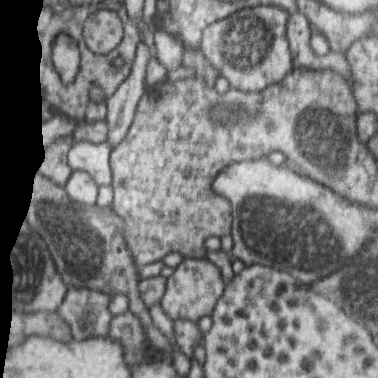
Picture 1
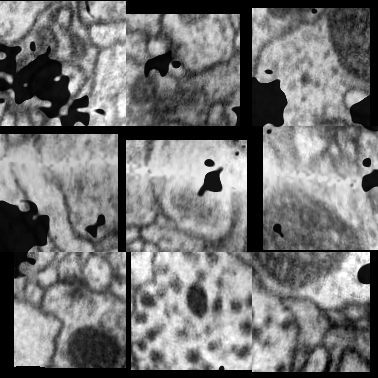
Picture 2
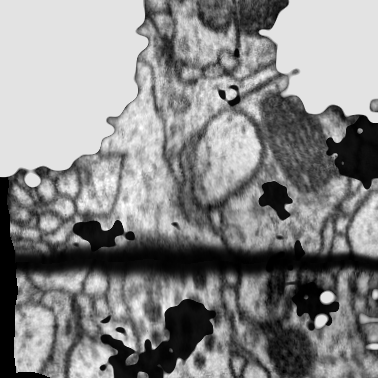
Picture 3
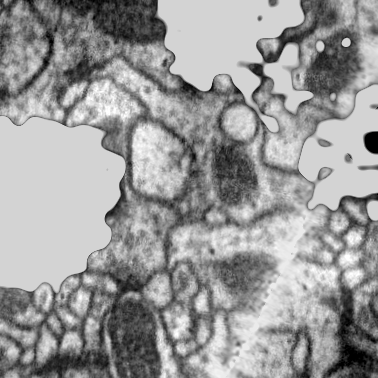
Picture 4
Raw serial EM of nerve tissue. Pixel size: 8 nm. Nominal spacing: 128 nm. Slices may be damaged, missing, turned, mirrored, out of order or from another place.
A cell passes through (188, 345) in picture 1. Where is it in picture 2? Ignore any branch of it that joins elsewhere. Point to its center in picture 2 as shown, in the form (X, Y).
(96, 275)

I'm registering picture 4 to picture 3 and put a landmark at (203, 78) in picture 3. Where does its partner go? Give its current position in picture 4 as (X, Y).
(208, 100)

